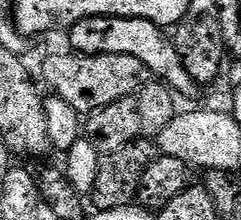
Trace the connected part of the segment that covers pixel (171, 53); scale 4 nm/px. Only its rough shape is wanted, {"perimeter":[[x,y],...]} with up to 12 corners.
{"perimeter":[[133,17],[71,22],[71,48],[134,55],[181,98],[198,92],[176,42]]}

